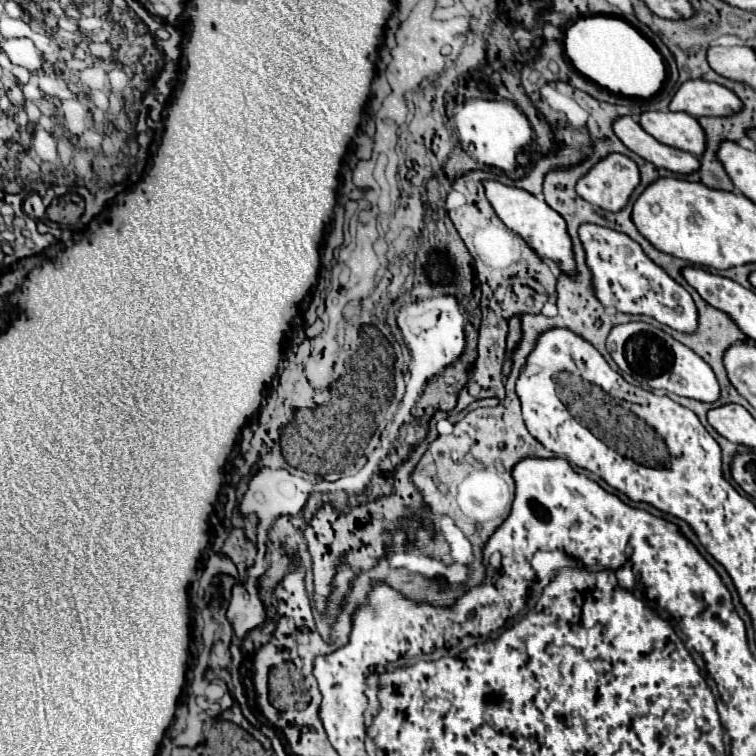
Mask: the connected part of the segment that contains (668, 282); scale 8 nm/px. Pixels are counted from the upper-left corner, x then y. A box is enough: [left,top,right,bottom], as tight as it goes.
[578,224,698,332]

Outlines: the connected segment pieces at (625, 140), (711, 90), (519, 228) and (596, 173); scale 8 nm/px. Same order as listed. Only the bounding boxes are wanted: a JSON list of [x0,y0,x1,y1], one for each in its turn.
[[612,116,700,174],[670,80,742,118],[482,180,574,274],[576,152,638,212]]

